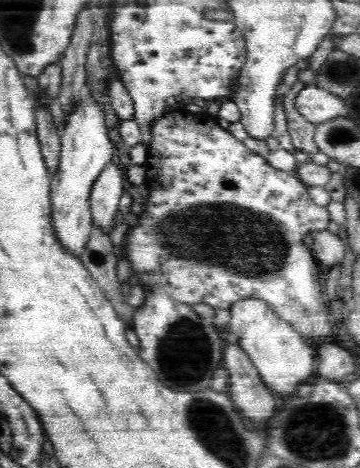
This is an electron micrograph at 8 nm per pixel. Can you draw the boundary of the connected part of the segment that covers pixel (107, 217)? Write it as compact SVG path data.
M110 161L93 183L90 198L93 227L108 234L115 229L114 217L119 211L118 203L125 191L124 170L121 165L114 165Z

